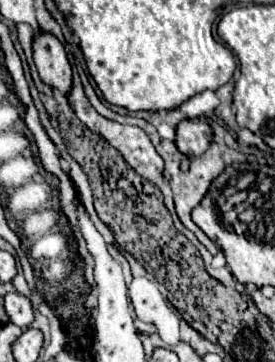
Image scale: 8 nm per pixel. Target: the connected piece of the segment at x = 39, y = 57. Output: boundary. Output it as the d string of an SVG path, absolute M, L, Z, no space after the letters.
M39 32L33 42L33 58L41 80L47 86L57 88L63 96L67 96L71 92L73 72L61 42L51 34Z

